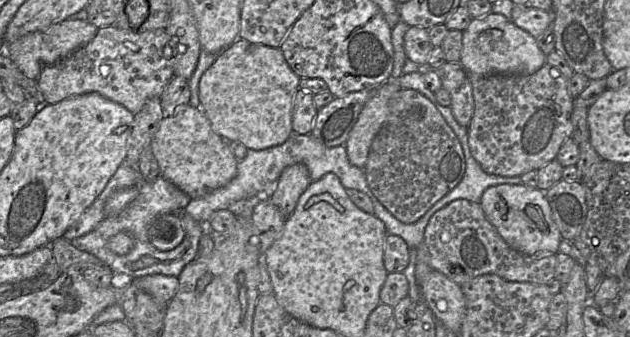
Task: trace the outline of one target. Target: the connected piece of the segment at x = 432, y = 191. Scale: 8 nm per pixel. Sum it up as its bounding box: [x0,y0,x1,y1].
[364,89,466,224]

